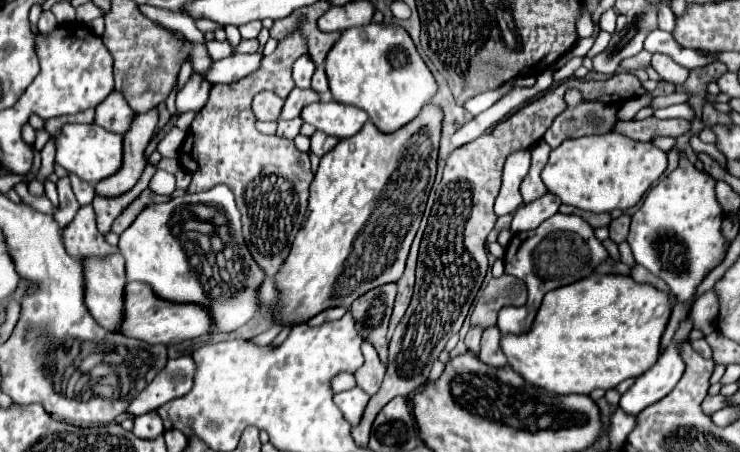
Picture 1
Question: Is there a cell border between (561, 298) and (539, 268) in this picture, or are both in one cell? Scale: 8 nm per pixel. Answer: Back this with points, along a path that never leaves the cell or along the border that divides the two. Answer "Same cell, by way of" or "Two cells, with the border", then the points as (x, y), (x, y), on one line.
Two cells, with the border (502, 336), (529, 333), (545, 294), (561, 286), (573, 284), (573, 282), (582, 280), (594, 273)

